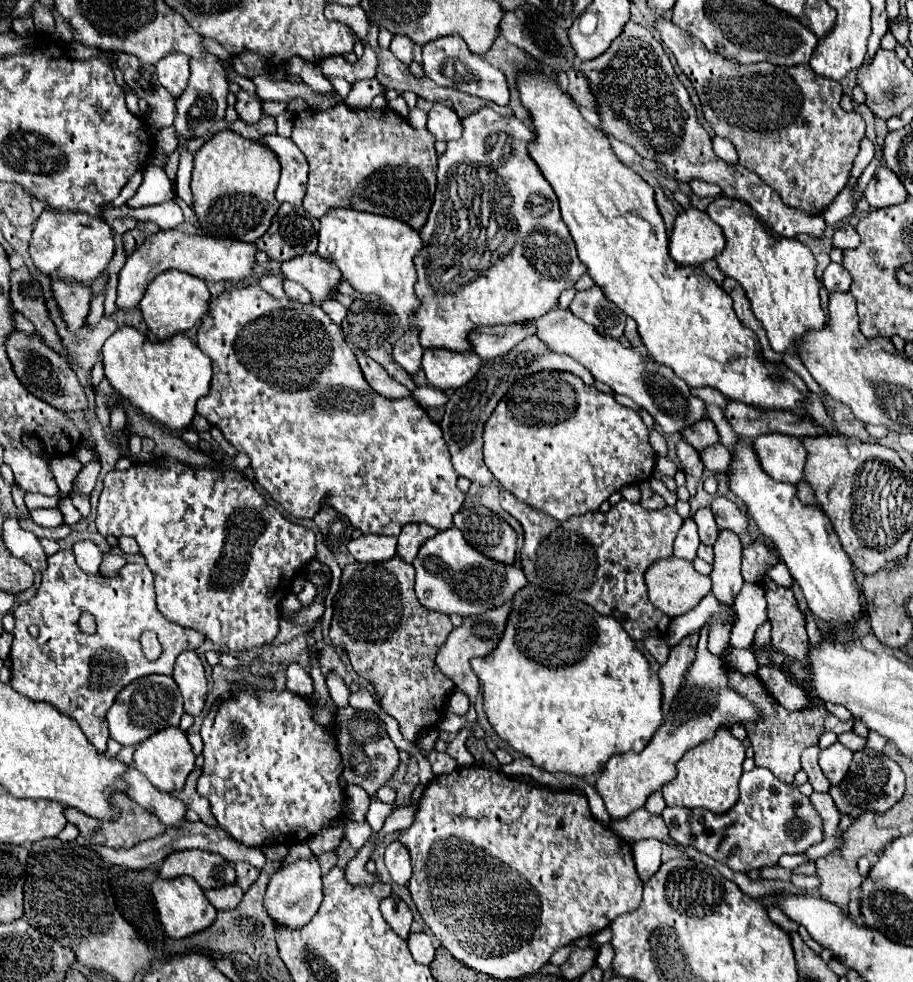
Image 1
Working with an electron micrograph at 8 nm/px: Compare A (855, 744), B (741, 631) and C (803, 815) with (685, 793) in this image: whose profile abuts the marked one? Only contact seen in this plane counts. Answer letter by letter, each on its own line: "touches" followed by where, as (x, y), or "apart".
A: apart
B: apart
C: touches (711, 810)

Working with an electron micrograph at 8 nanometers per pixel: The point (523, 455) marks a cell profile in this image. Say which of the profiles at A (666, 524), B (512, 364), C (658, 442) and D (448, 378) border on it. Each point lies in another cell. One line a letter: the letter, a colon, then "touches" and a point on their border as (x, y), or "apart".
A: touches (544, 511)
B: touches (503, 396)
C: touches (651, 444)
D: apart

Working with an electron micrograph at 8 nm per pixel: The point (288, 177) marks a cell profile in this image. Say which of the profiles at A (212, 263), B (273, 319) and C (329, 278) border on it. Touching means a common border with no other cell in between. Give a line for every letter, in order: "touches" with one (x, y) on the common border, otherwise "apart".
A: apart
B: apart
C: apart

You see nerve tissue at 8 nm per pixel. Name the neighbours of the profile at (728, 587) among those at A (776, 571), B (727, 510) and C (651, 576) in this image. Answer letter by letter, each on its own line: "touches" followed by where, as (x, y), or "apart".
A: apart
B: touches (729, 530)
C: touches (711, 583)

